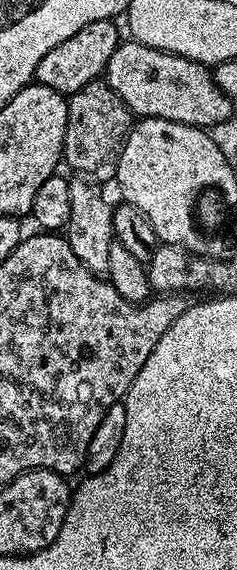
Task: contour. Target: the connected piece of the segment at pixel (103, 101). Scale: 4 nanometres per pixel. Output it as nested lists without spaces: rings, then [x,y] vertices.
[[[96,81],[83,86],[68,98],[66,133],[63,142],[63,161],[75,169],[82,178],[96,184],[111,183],[119,164],[119,152],[133,116],[126,105],[119,102],[117,93],[109,89],[106,81]]]

